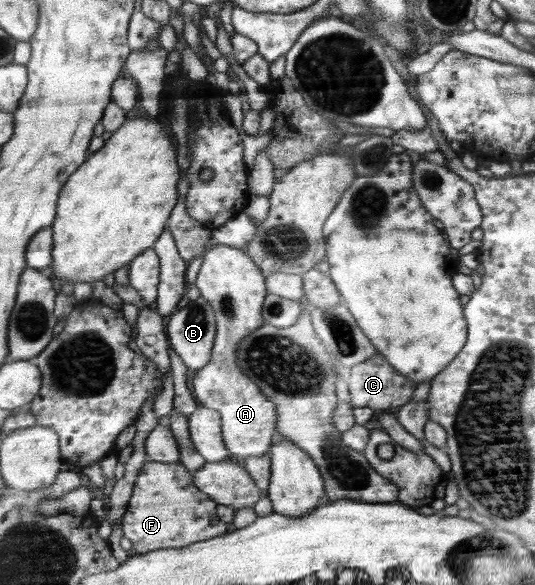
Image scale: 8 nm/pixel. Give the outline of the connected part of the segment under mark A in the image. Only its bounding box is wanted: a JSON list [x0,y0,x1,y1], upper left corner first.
[193,244,277,459]

